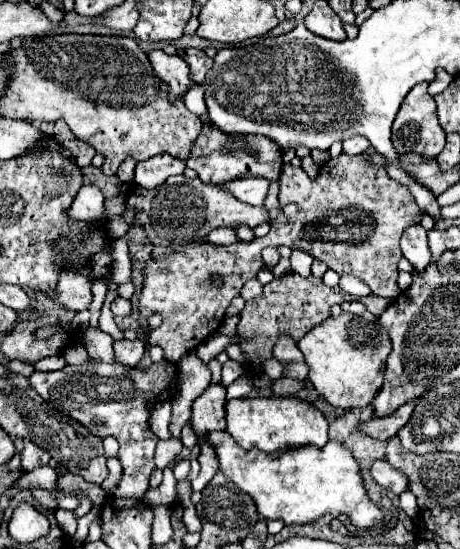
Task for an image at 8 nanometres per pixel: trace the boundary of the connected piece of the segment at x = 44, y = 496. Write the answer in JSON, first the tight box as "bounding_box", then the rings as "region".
{"bounding_box":[29,488,57,510],"region":[[[35,488],[35,490],[29,490],[33,494],[33,498],[45,508],[45,510],[57,510],[57,498],[49,492],[49,490],[43,490],[43,488]]]}

